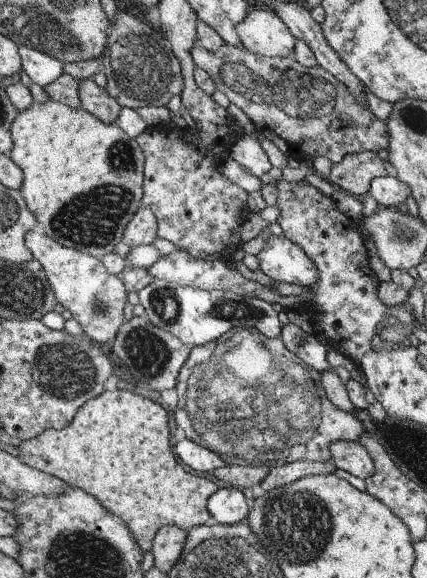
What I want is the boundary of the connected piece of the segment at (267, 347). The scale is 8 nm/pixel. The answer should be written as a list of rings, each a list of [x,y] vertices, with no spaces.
[[[236,327],[216,340],[192,348],[180,369],[176,386],[160,393],[173,412],[186,412],[184,422],[188,422],[186,436],[190,440],[207,449],[214,448],[226,464],[266,464],[266,468],[272,468],[294,460],[330,461],[329,448],[333,442],[359,442],[363,435],[362,421],[355,412],[346,412],[330,402],[320,376],[316,369],[292,354],[280,338],[270,339],[254,327]]]

